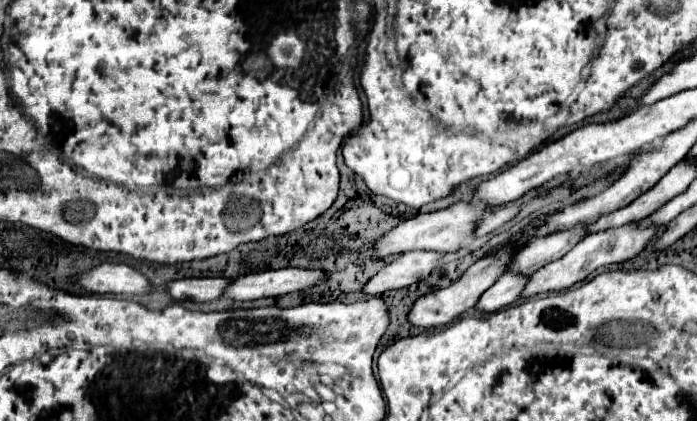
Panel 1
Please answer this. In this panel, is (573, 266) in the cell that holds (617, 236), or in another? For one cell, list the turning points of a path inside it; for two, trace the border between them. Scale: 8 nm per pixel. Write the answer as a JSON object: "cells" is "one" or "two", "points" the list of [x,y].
{"cells":"one","points":[[591,246]]}

